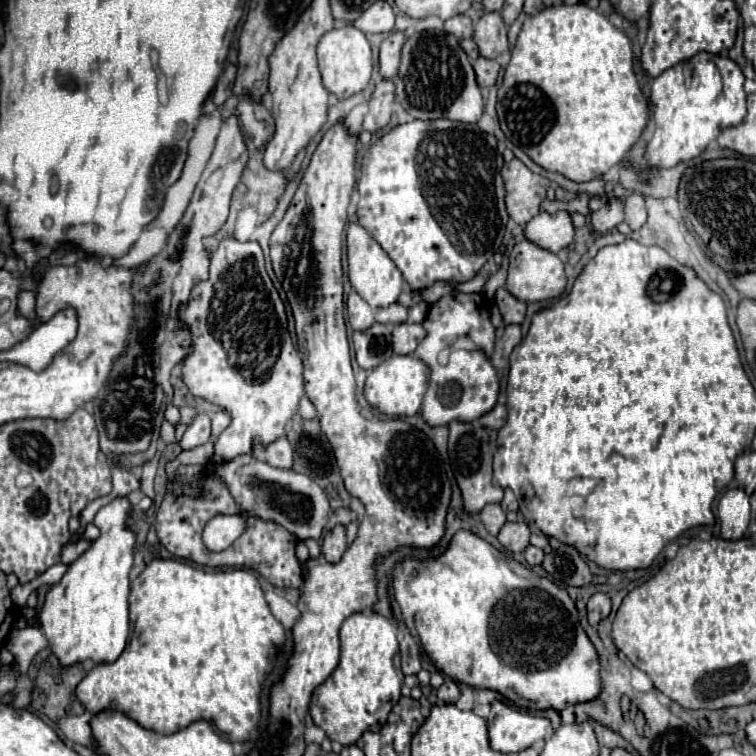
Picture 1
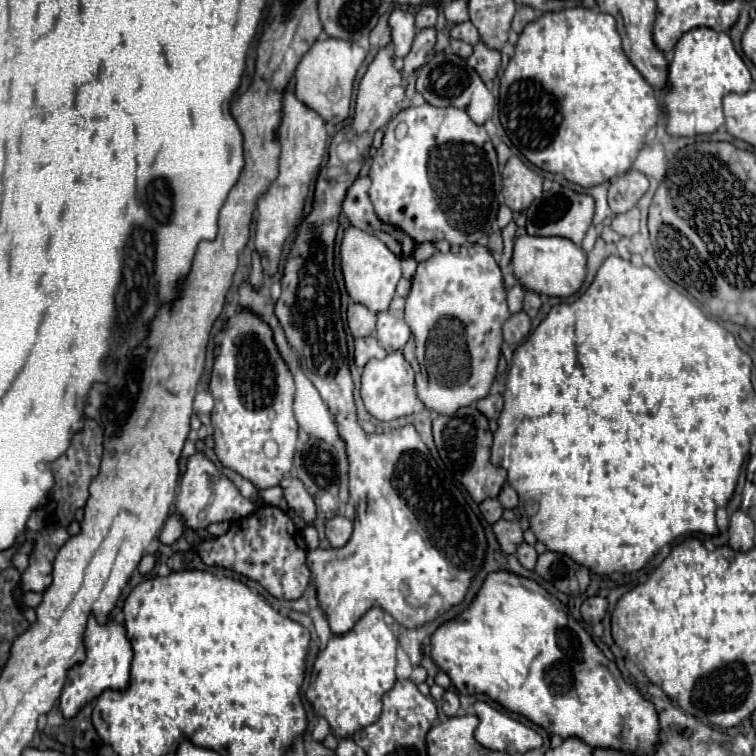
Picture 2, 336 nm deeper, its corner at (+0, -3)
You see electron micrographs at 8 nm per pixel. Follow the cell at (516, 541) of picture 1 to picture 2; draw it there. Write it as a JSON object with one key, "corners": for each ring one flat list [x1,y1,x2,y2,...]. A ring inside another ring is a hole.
{"corners":[[501,518,501,520,497,520,493,524,493,532,495,532,495,536,497,536,499,544,501,544,501,550,505,554,515,554,519,544,523,542,523,530,521,530,517,520,509,522,509,520]]}

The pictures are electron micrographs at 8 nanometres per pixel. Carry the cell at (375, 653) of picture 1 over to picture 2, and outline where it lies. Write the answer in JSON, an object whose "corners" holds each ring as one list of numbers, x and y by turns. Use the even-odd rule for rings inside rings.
{"corners":[[371,608,349,632,331,636,325,650,319,652,315,666,311,670,311,684,305,692,305,696,311,702,313,710,329,722,333,734,337,738,349,738,359,728,365,728,365,726,377,722,379,714,381,714,381,698,395,684,395,654,397,654,399,644,397,644,397,638,393,636,391,628,385,624,383,614,385,612,381,608]]}

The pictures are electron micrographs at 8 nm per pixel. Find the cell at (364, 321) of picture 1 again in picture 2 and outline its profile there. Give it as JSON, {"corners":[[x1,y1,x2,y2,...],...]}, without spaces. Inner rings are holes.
{"corners":[[349,304,347,308,347,326,353,338,365,338,375,332,377,314,367,310,363,304]]}

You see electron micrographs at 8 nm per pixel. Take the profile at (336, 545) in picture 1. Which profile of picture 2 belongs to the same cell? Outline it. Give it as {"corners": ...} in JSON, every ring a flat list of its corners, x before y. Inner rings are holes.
{"corners":[[333,516,329,522,327,522,327,528,325,528,325,534,327,534,327,540,331,542,333,548,341,548,347,544,349,536,353,532,353,522,345,516]]}

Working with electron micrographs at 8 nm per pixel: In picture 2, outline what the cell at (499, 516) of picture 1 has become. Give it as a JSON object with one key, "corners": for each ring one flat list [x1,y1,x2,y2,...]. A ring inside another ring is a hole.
{"corners":[[487,498,487,500,483,500,483,502,479,504,479,510,481,510,483,518,485,518,489,524,495,524,495,522,501,518,501,514,503,514,503,506,499,504,497,498]]}

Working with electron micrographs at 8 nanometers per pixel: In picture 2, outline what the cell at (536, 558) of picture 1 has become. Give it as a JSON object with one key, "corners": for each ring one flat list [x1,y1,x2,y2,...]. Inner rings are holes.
{"corners":[[523,542,523,544,517,548,517,560,521,562,523,568,533,570,533,568,535,568,535,562,537,562,537,552,535,552,535,548,529,546,527,542]]}

